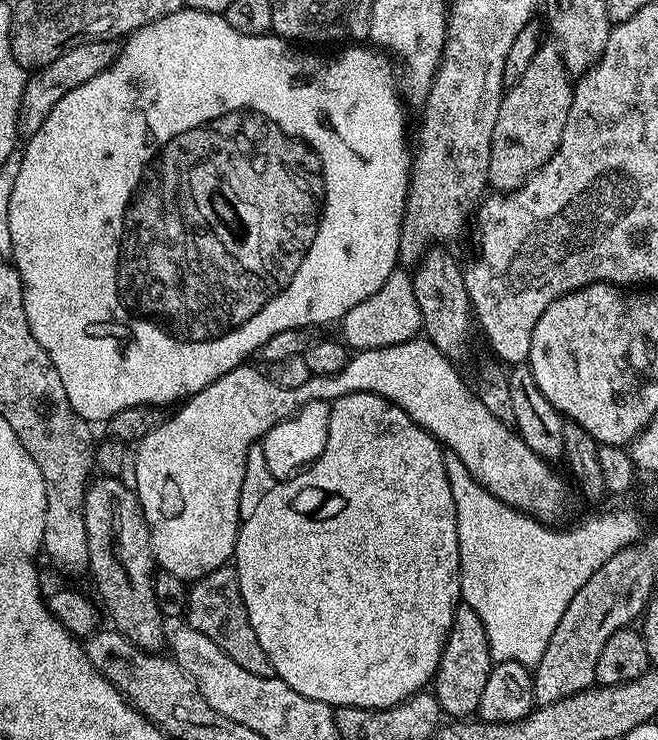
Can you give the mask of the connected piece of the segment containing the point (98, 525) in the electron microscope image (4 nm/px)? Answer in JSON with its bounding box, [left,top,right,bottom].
[84,479,166,653]

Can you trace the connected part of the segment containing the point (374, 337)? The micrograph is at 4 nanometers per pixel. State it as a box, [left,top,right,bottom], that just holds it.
[342,270,423,350]

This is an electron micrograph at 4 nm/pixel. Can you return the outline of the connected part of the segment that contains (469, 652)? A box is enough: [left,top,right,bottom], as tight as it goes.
[434,602,494,718]

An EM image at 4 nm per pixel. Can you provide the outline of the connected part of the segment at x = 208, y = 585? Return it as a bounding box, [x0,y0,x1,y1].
[186,567,276,676]

